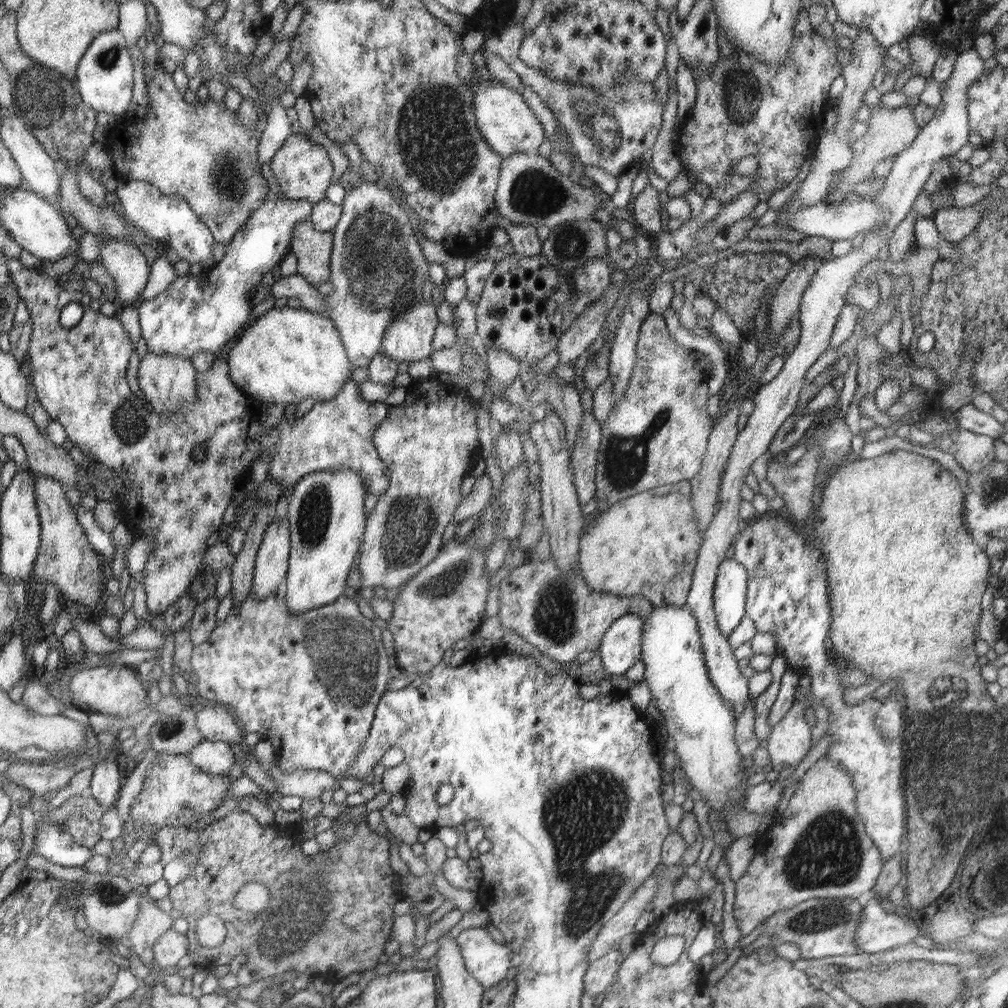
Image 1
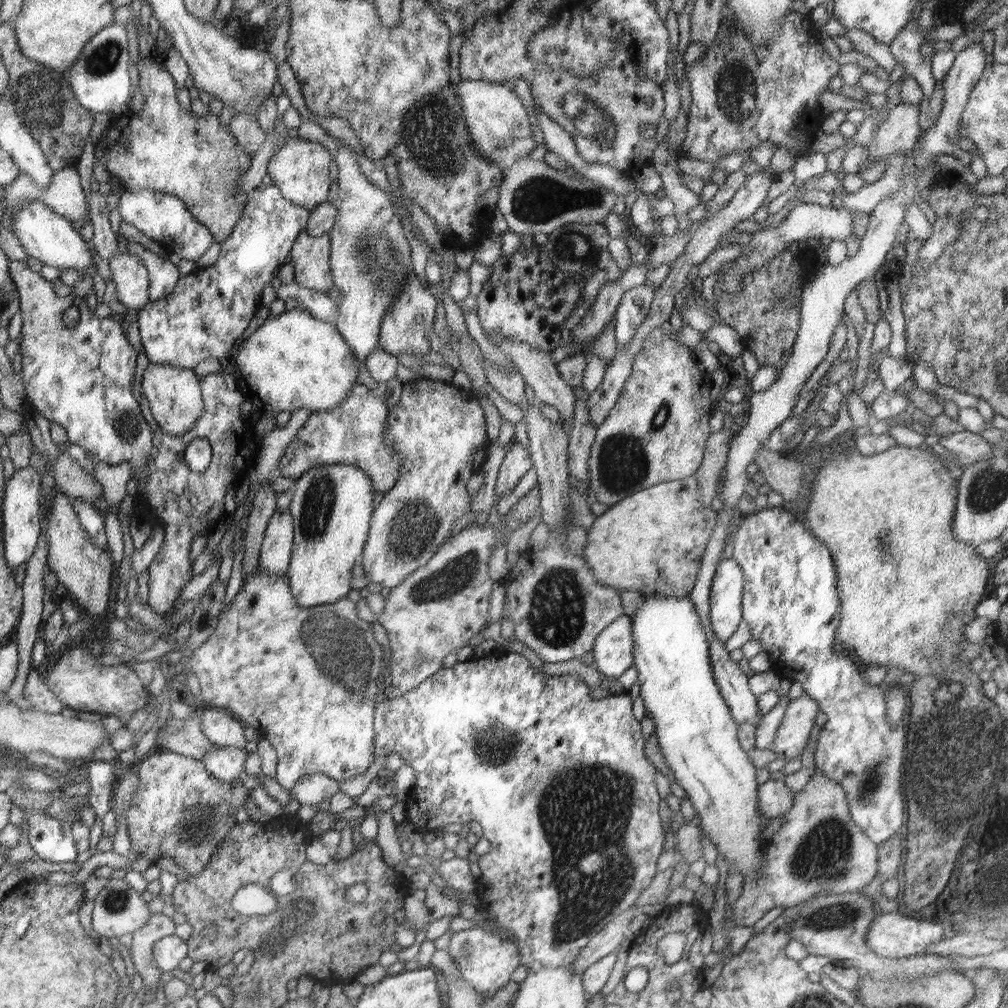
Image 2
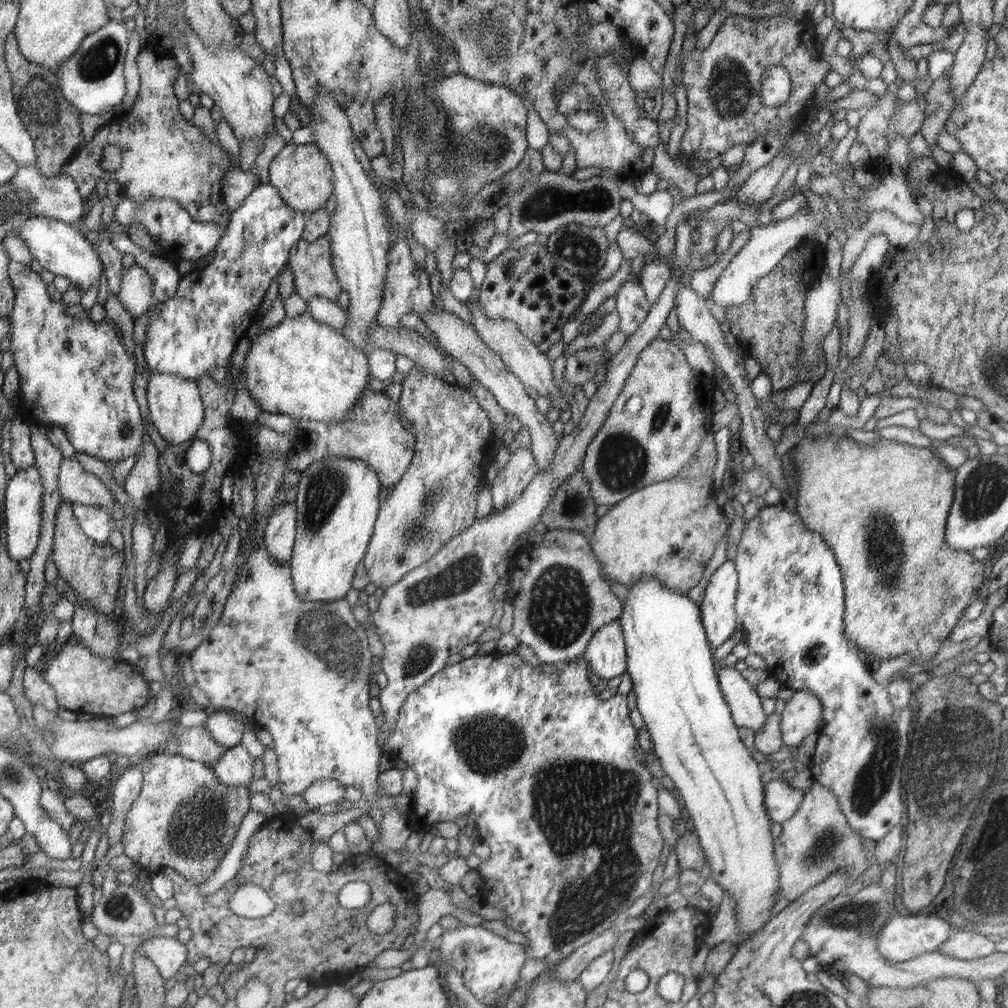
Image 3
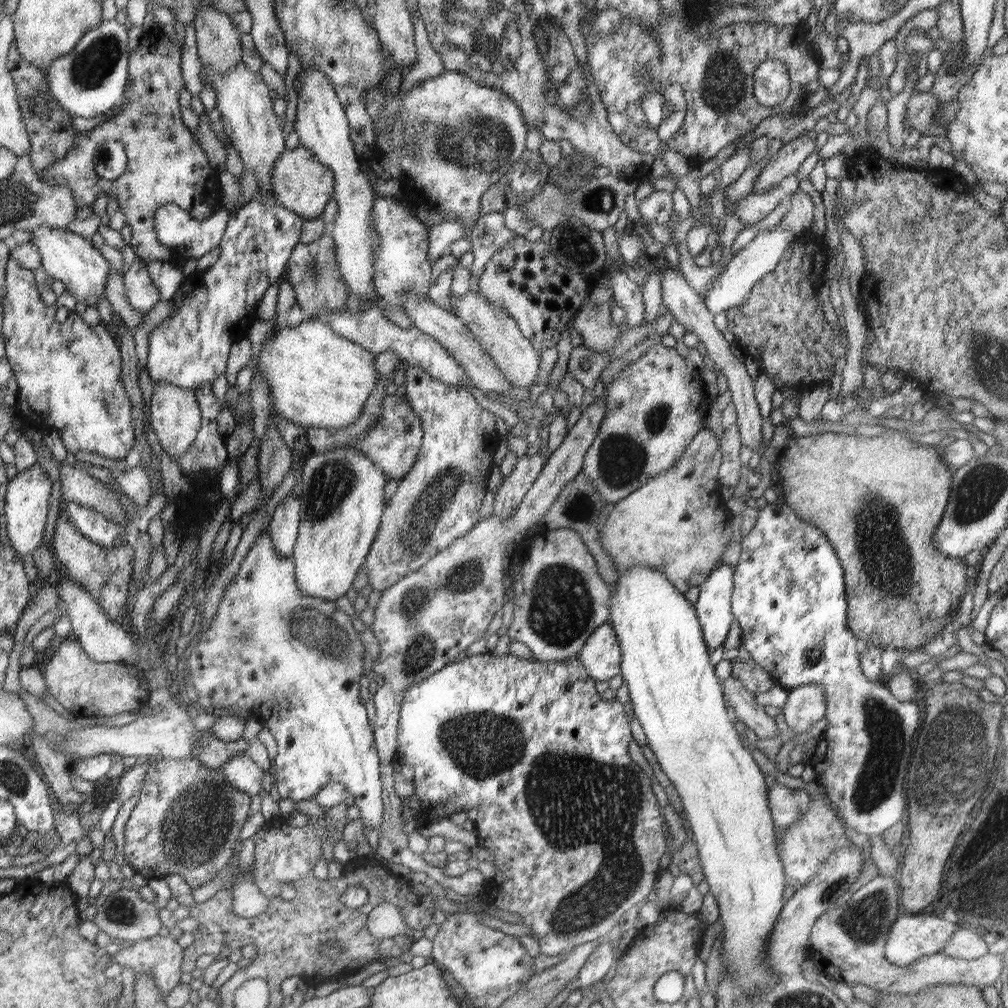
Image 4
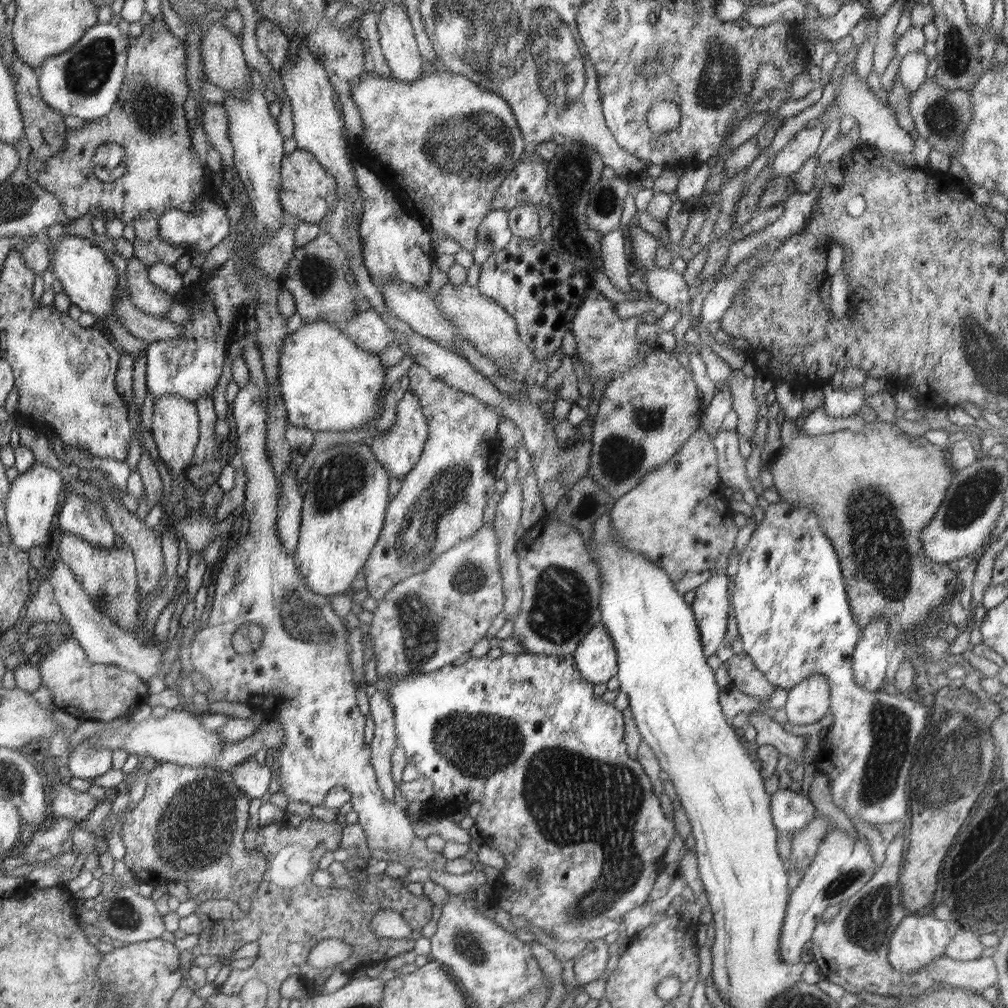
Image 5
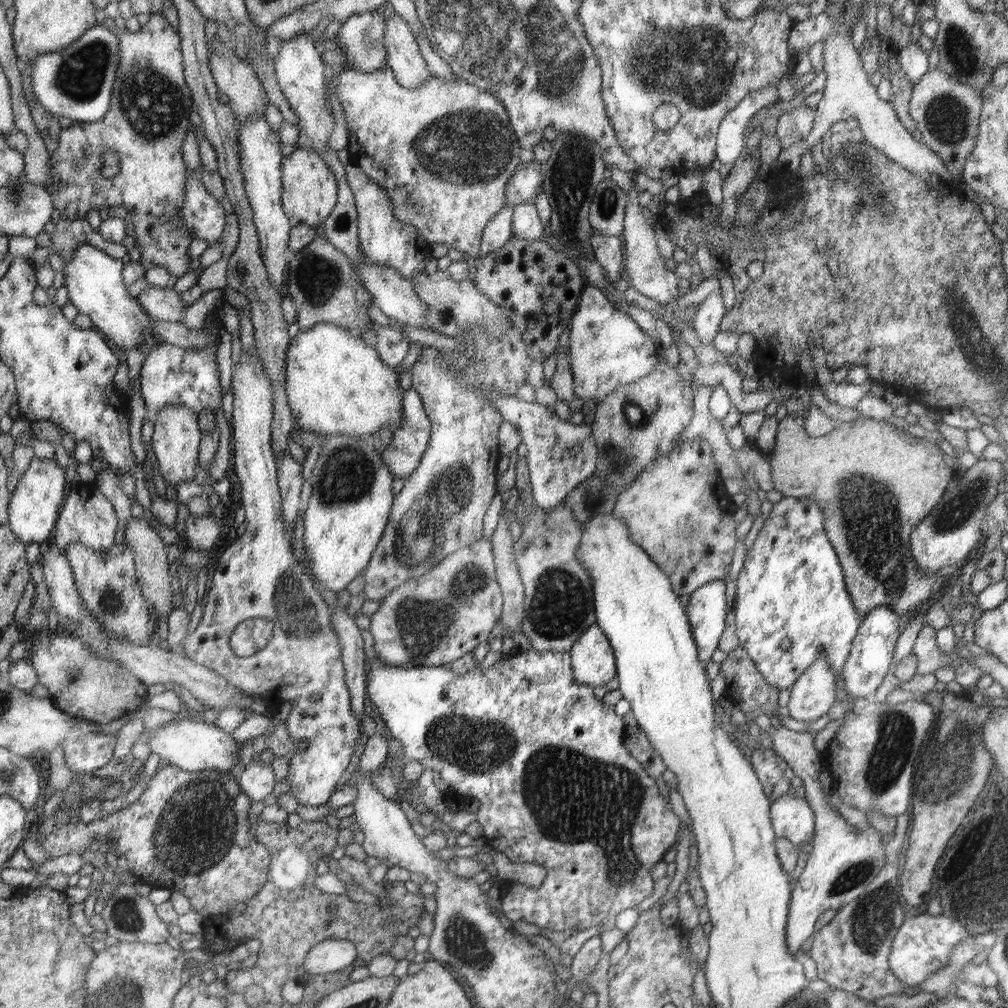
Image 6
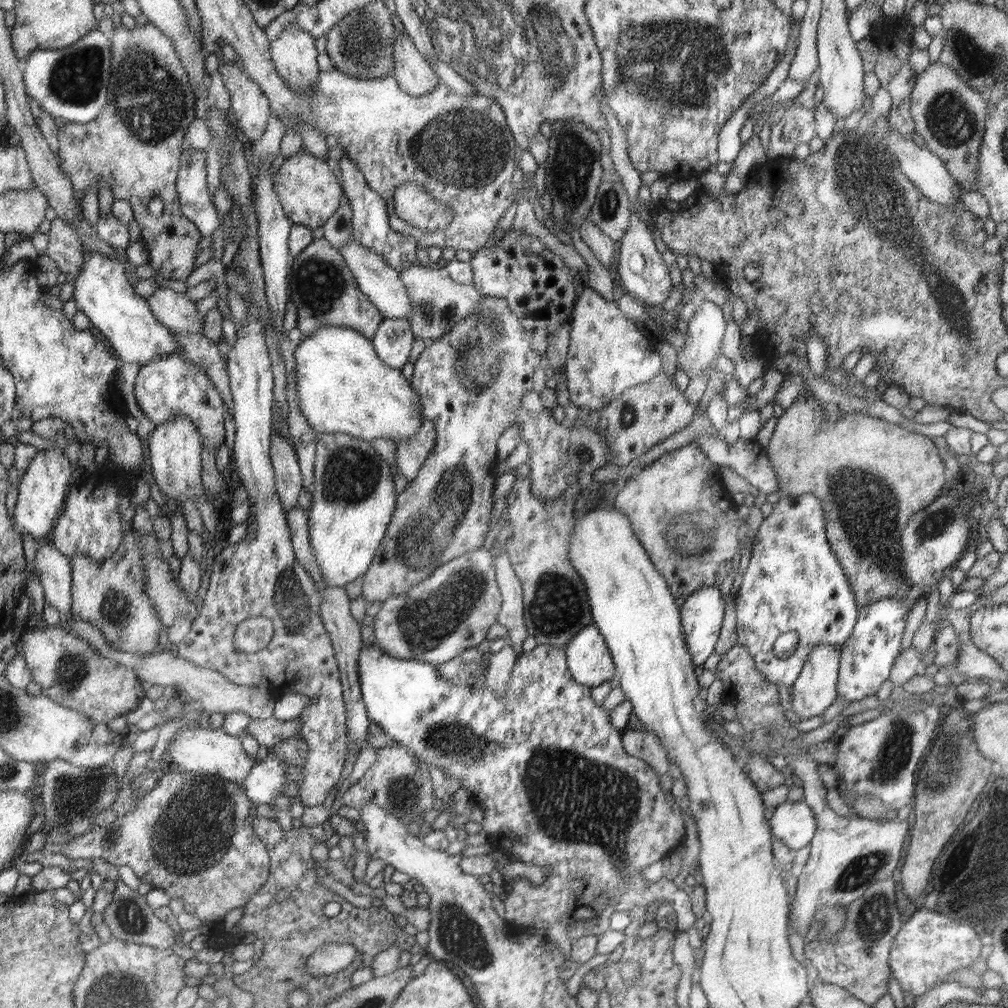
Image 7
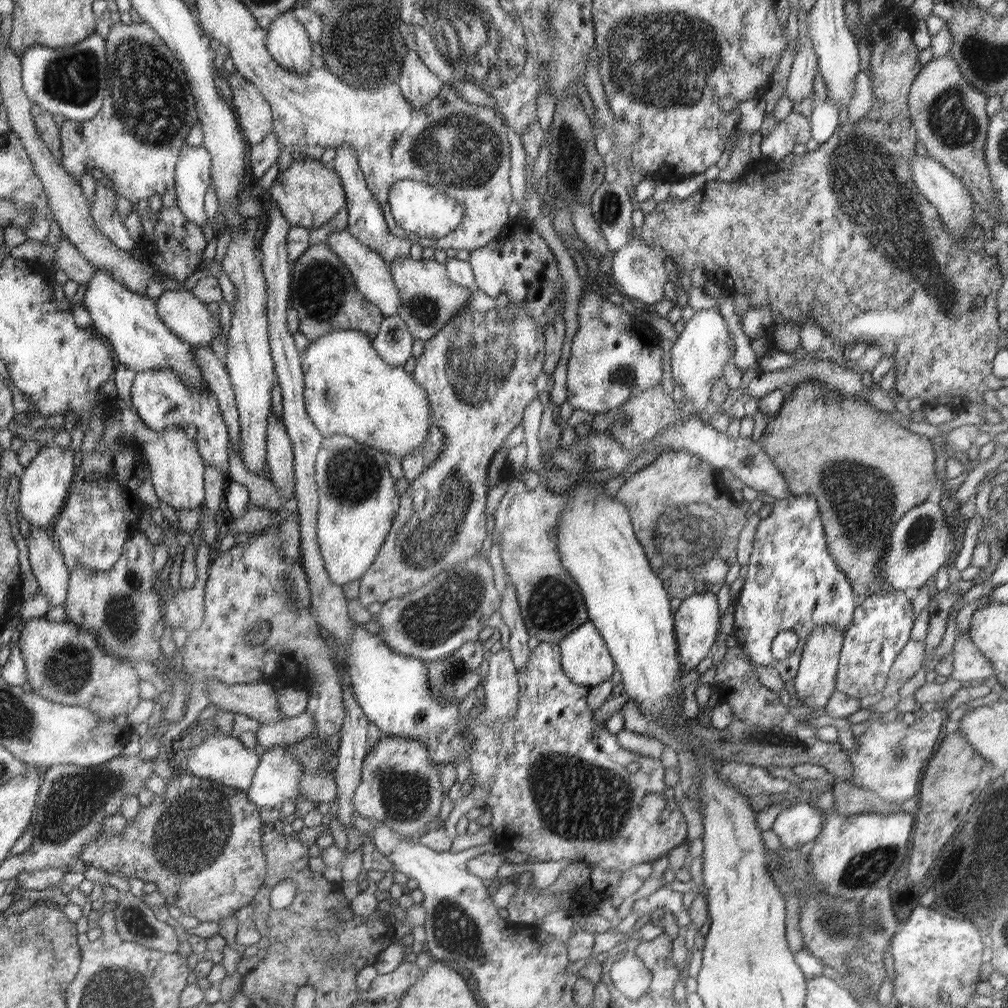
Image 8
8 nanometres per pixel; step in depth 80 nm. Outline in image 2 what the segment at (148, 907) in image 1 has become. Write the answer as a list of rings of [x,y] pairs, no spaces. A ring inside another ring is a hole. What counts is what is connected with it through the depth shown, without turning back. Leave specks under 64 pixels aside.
[[[151,912],[148,922],[133,932],[132,962],[136,972],[142,977],[143,987],[146,992],[160,986],[161,970],[154,960],[153,946],[161,938],[172,936],[176,923],[172,918]]]

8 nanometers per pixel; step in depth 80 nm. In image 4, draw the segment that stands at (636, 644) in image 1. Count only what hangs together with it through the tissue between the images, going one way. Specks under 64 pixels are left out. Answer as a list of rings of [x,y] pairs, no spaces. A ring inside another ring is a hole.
[[[604,623],[594,630],[582,645],[578,657],[594,682],[610,681],[620,675],[621,652],[611,624]]]

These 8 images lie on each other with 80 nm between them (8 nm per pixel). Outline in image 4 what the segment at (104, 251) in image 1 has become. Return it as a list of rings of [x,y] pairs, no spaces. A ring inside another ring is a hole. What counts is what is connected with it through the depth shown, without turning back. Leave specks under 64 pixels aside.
[[[137,258],[123,275],[128,302],[138,312],[150,312],[161,301],[161,291],[149,276],[145,262]]]

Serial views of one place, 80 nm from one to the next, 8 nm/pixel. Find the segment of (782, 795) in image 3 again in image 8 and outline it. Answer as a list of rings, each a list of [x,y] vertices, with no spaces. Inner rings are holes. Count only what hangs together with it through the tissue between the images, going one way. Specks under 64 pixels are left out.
[[[810,802],[798,803],[780,812],[771,829],[787,849],[798,849],[812,842],[823,829],[822,812]]]

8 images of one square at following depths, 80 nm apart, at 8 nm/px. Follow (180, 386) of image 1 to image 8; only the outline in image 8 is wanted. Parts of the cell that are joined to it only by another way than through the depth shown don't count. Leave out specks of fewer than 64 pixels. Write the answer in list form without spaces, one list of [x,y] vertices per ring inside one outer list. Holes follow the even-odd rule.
[[[118,398],[111,406],[111,414],[104,422],[102,443],[109,446],[120,435],[133,436],[142,447],[150,469],[150,480],[159,500],[172,506],[174,510],[192,509],[204,502],[205,461],[198,450],[197,442],[185,433],[185,428],[167,428],[164,432],[154,432],[132,411],[132,408]]]

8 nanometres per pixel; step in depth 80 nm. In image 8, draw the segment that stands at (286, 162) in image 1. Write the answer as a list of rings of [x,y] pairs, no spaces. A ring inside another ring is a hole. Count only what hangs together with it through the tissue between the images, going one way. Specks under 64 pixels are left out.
[[[313,153],[301,155],[288,169],[279,172],[268,191],[268,197],[279,206],[283,217],[291,227],[317,229],[324,226],[334,214],[340,212],[340,208],[348,204],[348,199],[344,198],[345,190],[342,190],[342,184],[340,184],[341,178],[338,178],[338,175],[334,170],[328,170],[318,155]]]

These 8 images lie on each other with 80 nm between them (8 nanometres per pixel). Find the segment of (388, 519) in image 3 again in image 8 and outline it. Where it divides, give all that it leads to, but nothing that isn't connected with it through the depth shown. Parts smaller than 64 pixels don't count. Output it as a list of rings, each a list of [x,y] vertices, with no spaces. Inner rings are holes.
[[[476,287],[460,313],[448,321],[436,336],[425,341],[412,374],[427,390],[431,414],[434,414],[436,426],[446,434],[446,445],[441,456],[420,477],[409,481],[409,487],[400,494],[400,512],[397,512],[372,567],[359,579],[361,605],[368,607],[373,603],[384,604],[404,597],[422,589],[454,565],[480,554],[488,536],[487,470],[511,430],[522,423],[526,407],[539,395],[536,378],[542,374],[544,361],[545,336],[530,313],[522,305],[512,302],[506,293],[490,298]]]

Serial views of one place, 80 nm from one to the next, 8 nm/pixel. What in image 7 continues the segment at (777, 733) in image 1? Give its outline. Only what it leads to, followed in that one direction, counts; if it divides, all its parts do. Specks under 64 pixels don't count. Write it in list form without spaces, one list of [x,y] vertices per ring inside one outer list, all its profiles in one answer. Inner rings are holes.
[[[820,643],[810,652],[806,666],[792,684],[792,711],[803,720],[821,716],[839,695],[839,658],[839,650],[828,643]]]

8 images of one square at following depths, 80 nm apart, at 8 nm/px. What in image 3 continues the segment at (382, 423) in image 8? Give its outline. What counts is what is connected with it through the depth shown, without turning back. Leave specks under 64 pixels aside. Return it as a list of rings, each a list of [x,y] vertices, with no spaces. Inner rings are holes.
[[[305,311],[294,319],[285,317],[278,325],[266,329],[251,341],[251,347],[243,368],[237,370],[240,380],[245,380],[251,397],[262,411],[272,414],[287,414],[290,418],[303,418],[305,421],[342,422],[368,388],[370,378],[369,360],[366,351],[353,345],[341,332],[325,326]]]

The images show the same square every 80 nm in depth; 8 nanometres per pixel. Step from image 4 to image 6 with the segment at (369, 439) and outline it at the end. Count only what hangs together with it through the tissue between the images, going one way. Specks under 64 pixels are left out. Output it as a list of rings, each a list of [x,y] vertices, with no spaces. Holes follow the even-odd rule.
[[[414,389],[405,390],[403,398],[403,424],[394,430],[390,447],[381,458],[398,478],[411,476],[427,452],[432,433],[432,420],[424,409],[421,395]]]

